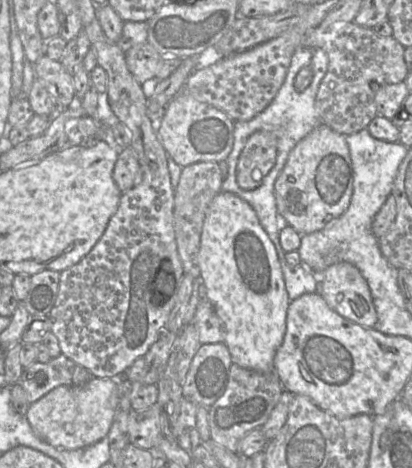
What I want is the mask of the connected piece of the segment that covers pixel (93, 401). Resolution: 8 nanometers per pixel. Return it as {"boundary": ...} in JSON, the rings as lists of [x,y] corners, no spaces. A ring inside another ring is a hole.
{"boundary":[[[93,377],[82,385],[54,388],[30,405],[26,418],[39,438],[54,447],[73,450],[92,445],[107,437],[117,406],[116,377]]]}

